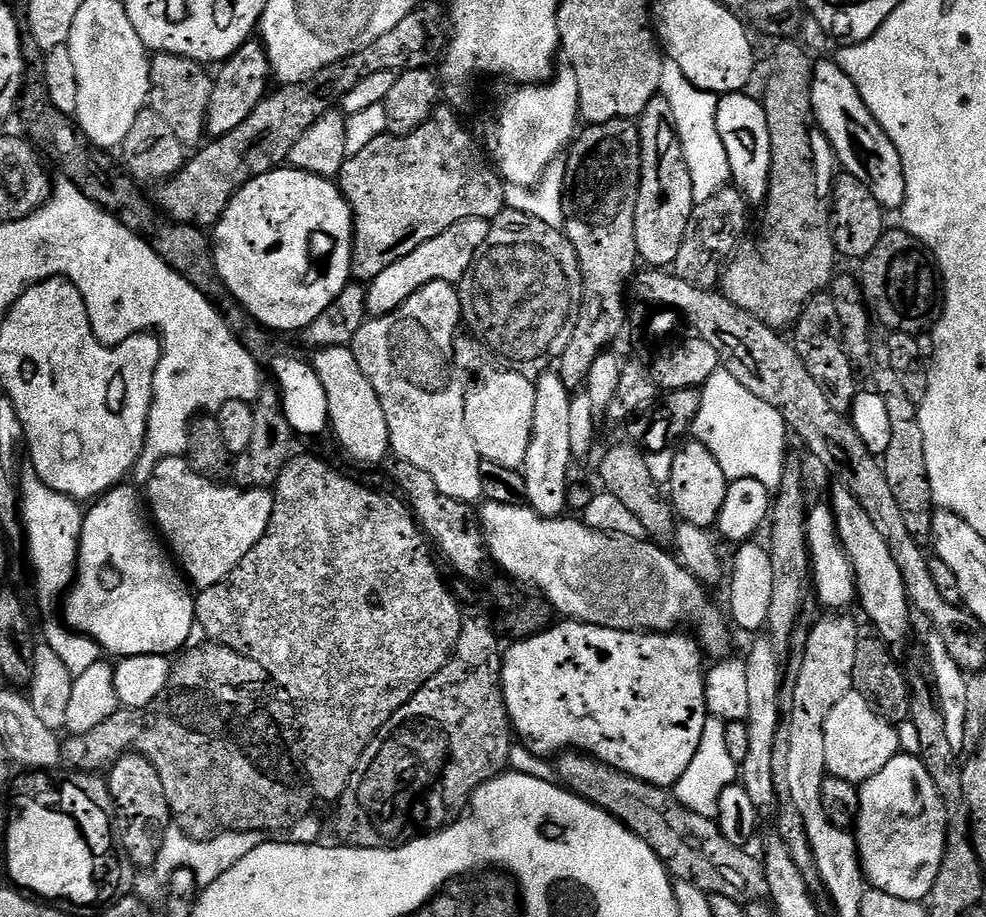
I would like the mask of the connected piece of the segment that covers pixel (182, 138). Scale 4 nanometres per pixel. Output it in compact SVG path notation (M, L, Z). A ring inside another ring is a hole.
M165 52L153 55L150 63L152 89L148 95L148 104L155 112L160 112L162 118L166 118L166 122L170 122L174 134L178 134L178 142L182 142L185 149L199 149L205 143L208 131L208 107L210 90L214 83L213 73L196 60Z

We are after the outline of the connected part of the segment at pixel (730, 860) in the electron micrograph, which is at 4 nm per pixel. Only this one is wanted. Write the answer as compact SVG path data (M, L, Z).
M565 750L555 760L556 772L560 775L558 780L563 787L622 821L635 836L648 843L650 850L654 850L656 857L676 880L690 882L698 886L698 890L713 896L725 895L724 884L733 884L749 892L753 901L769 899L763 863L757 857L755 860L746 849L740 848L739 843L730 842L715 819L684 808L669 789L619 772L617 768L579 750Z

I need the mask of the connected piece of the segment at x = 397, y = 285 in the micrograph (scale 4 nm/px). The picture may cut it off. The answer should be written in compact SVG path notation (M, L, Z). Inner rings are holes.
M478 218L458 222L454 226L450 226L450 230L442 230L442 234L438 234L438 238L430 238L430 242L422 242L422 246L418 246L418 250L414 250L410 254L406 254L406 258L394 262L394 266L386 266L386 270L382 270L382 274L378 274L378 278L374 278L367 285L369 313L372 316L385 316L398 310L398 306L402 306L402 302L406 302L406 298L410 298L410 294L422 290L422 286L426 286L430 282L459 285L470 262L474 262L474 254L482 246L482 242L486 242L488 225L489 221Z

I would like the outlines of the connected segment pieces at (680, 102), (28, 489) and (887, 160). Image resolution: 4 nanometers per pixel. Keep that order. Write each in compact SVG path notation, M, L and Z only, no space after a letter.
M665 59L663 64L659 93L670 102L674 112L676 132L679 134L686 166L692 179L692 199L696 204L706 202L706 198L716 196L722 189L729 187L732 180L730 158L726 158L726 146L722 146L722 138L718 134L719 97L715 93L693 86L682 74L682 68L670 59Z
M34 474L21 479L19 490L22 536L28 539L28 560L36 571L36 592L44 600L59 601L76 578L84 512L77 501L50 490Z
M828 58L821 64L819 61L813 67L810 98L812 99L812 109L816 115L816 125L824 131L824 137L830 142L839 167L841 164L844 167L841 169L847 175L858 178L858 182L865 184L870 190L870 194L874 194L874 198L880 203L881 208L885 210L903 209L906 198L906 178L904 177L902 158L898 154L894 142L890 142L886 130L882 130L882 126L878 126L874 114L870 114L866 102L862 102L862 94L858 94L854 82L850 82L850 78L837 66L835 59Z

